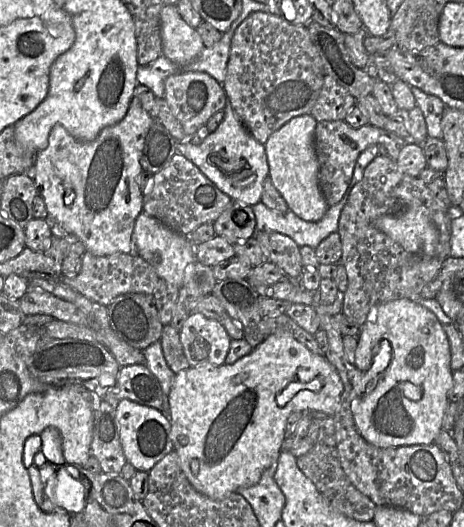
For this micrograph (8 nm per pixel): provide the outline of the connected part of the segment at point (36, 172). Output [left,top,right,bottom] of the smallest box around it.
[31,95,156,256]

